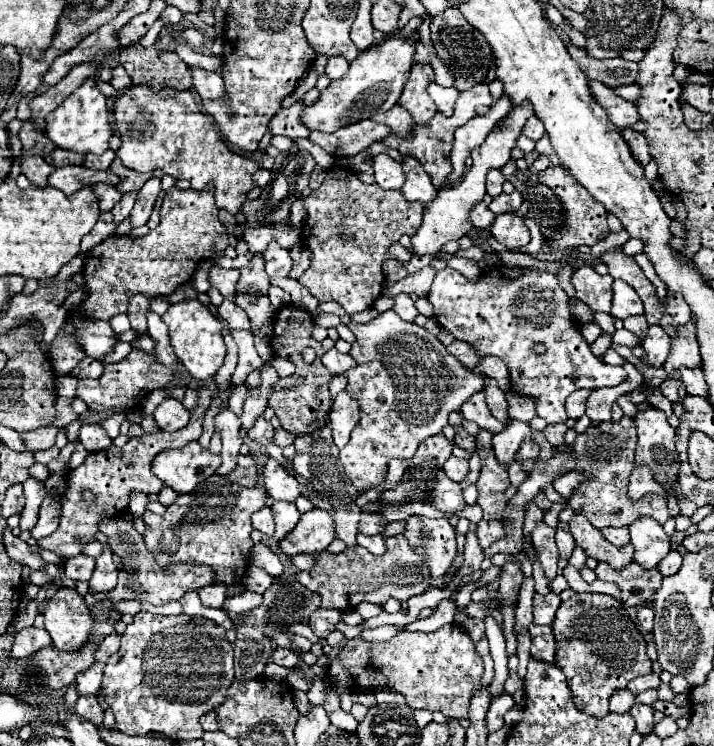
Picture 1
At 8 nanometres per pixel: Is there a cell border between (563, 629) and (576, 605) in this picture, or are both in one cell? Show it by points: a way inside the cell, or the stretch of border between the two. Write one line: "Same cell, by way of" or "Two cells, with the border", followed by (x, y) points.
Same cell, by way of (566, 617)

